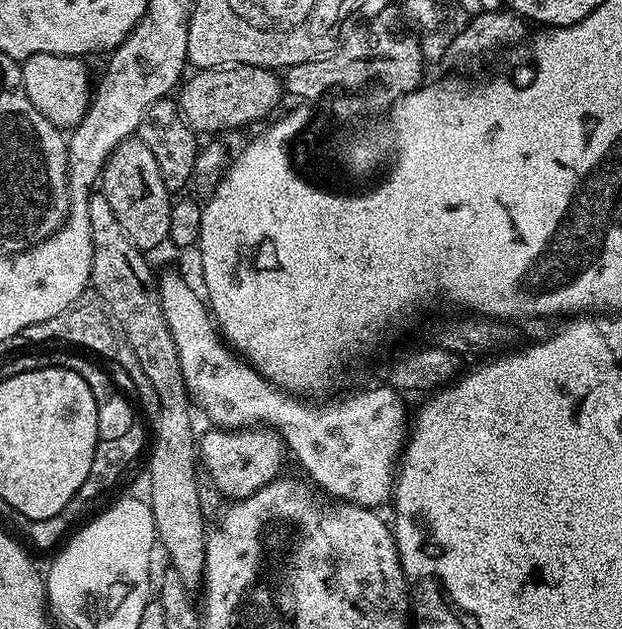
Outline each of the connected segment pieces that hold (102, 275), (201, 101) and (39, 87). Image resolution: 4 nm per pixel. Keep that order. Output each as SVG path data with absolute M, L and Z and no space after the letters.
M95 191L88 203L90 206L91 241L94 245L94 258L91 262L91 287L103 301L109 311L113 323L119 328L123 343L134 350L134 358L138 358L146 378L150 378L150 386L154 386L154 394L158 394L158 407L155 409L156 421L150 424L150 451L148 456L148 496L147 503L152 506L152 517L156 523L156 535L159 543L164 544L168 556L172 559L171 571L182 578L182 582L190 590L201 587L204 579L204 542L206 539L206 521L198 504L198 469L197 443L198 432L192 429L192 412L188 388L182 378L182 362L178 362L178 346L174 346L174 338L170 338L170 328L162 314L160 296L156 290L156 278L145 258L147 256L122 230L121 223L114 217L103 191Z
M233 64L226 68L201 68L191 74L179 85L178 103L184 121L197 134L228 132L259 120L267 121L280 104L282 80L273 69Z
M34 54L20 64L22 86L26 86L26 98L34 102L36 109L58 129L71 130L88 113L88 105L94 91L93 81L88 81L88 68L79 56L58 54Z

